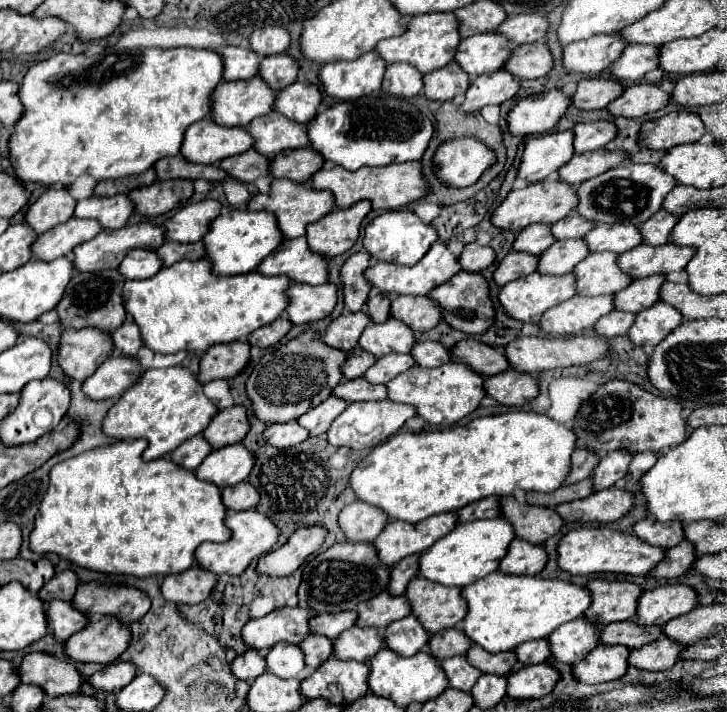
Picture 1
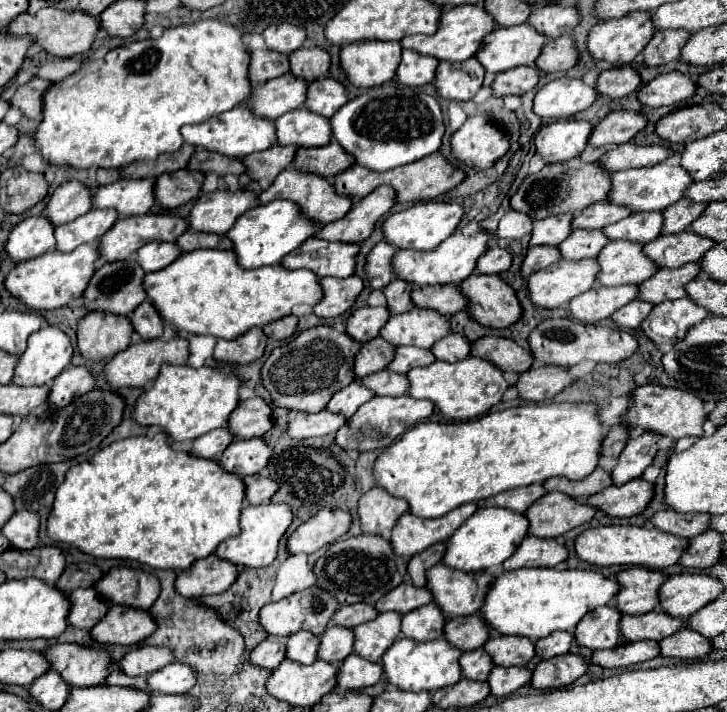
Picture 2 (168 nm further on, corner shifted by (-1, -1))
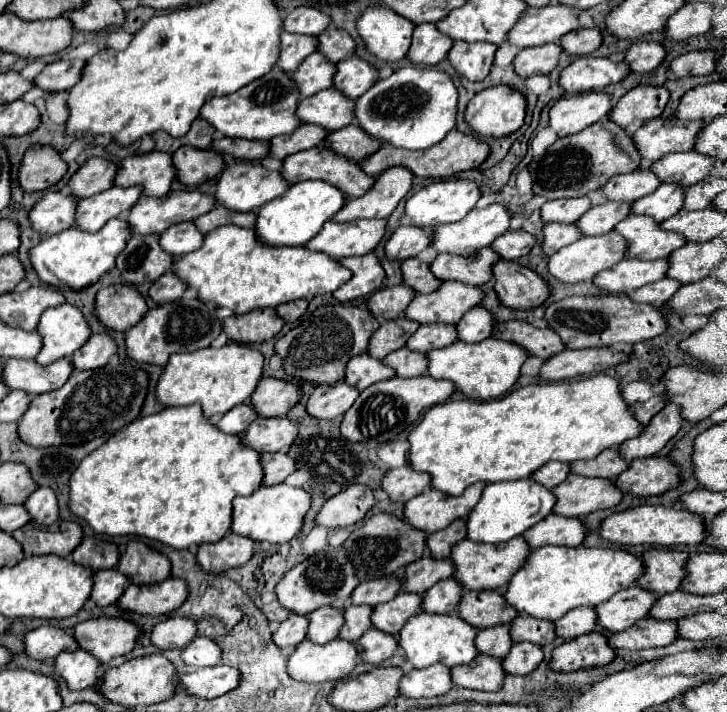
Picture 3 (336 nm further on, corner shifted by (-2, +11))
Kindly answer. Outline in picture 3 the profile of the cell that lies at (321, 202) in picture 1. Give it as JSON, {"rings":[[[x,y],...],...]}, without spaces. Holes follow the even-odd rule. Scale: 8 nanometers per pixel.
{"rings":[[[311,148],[311,150],[301,150],[297,154],[291,154],[283,160],[283,168],[281,168],[281,176],[293,184],[293,182],[303,182],[303,180],[309,180],[309,178],[317,178],[317,180],[323,180],[331,186],[337,186],[341,188],[341,192],[347,196],[347,198],[359,198],[363,196],[375,182],[375,178],[367,178],[365,172],[361,172],[359,164],[343,158],[343,156],[337,156],[335,152],[327,150],[327,148]]]}

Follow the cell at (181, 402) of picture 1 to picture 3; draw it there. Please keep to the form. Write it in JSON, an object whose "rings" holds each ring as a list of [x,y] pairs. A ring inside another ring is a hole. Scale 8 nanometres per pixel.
{"rings":[[[229,342],[223,348],[171,354],[167,366],[159,376],[155,394],[163,406],[189,406],[197,402],[203,408],[203,416],[213,420],[215,416],[223,416],[237,404],[247,402],[259,382],[261,372],[263,354],[237,342]]]}

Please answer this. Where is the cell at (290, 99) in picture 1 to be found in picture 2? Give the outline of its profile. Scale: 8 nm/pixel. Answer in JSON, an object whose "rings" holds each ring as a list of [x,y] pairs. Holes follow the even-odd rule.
{"rings":[[[320,78],[320,80],[310,82],[308,98],[304,102],[304,108],[330,118],[346,102],[348,102],[348,92],[338,80]]]}

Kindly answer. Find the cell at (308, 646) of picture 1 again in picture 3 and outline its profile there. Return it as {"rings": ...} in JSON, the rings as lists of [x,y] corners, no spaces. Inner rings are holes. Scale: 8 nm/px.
{"rings":[[[347,606],[343,608],[345,624],[339,630],[339,640],[357,642],[359,636],[363,636],[371,628],[371,608],[369,606]]]}

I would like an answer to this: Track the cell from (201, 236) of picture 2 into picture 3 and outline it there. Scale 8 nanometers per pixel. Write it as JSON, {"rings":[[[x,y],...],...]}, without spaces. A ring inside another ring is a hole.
{"rings":[[[213,206],[211,212],[199,216],[193,224],[199,228],[199,232],[207,234],[219,226],[227,226],[227,224],[235,224],[235,226],[241,226],[241,228],[253,228],[255,224],[255,218],[253,212],[249,214],[241,214],[241,212],[227,212],[227,208],[223,206]]]}

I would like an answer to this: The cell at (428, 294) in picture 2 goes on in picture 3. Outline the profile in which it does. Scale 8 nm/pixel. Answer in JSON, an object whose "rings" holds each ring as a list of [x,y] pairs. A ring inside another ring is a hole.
{"rings":[[[489,246],[479,250],[471,258],[439,254],[431,264],[431,272],[441,282],[461,280],[461,284],[483,286],[491,280],[491,266],[497,260],[499,260],[499,256],[495,256],[495,252]]]}

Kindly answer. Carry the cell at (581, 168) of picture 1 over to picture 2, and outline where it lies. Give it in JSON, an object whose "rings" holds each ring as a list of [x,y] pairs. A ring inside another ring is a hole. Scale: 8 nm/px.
{"rings":[[[632,142],[620,144],[618,148],[610,150],[600,158],[600,164],[608,172],[616,170],[628,170],[628,168],[642,168],[642,166],[654,166],[658,162],[664,162],[672,156],[670,146],[650,144],[650,146],[638,146]]]}

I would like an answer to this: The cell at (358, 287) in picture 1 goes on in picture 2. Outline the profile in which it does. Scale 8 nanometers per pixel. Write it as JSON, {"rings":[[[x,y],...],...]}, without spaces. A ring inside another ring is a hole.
{"rings":[[[386,240],[378,242],[372,252],[366,258],[366,274],[368,282],[374,286],[374,290],[388,286],[394,280],[394,268],[392,268],[392,256],[396,254],[396,248],[388,244]]]}

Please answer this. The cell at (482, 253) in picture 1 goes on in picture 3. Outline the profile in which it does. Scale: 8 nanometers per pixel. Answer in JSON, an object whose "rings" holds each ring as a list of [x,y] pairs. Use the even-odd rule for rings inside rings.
{"rings":[[[517,230],[517,232],[505,232],[503,236],[499,236],[491,244],[491,250],[495,250],[503,260],[517,260],[519,256],[527,254],[533,244],[535,244],[535,238],[529,232]]]}

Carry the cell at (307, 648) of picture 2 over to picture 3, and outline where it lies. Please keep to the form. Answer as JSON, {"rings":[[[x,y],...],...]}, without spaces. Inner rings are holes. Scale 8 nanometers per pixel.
{"rings":[[[319,608],[311,614],[307,614],[309,626],[307,626],[307,640],[313,644],[327,644],[337,638],[337,632],[343,624],[343,614],[337,608]]]}

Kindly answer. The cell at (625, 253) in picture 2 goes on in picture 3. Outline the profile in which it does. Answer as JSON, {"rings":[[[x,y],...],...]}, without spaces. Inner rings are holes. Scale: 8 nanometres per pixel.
{"rings":[[[631,214],[615,226],[615,232],[627,240],[625,258],[659,260],[667,258],[673,250],[685,244],[685,238],[681,234],[661,230],[659,224],[649,216]]]}

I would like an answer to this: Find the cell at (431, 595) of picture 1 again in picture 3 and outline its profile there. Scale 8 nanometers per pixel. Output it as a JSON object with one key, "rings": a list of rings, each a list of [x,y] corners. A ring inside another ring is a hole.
{"rings":[[[517,536],[515,540],[509,540],[507,544],[475,544],[471,540],[461,540],[451,548],[451,560],[455,564],[453,578],[461,584],[465,590],[501,590],[507,586],[509,578],[517,568],[521,568],[523,560],[529,554],[529,546],[523,540],[523,536]]]}

